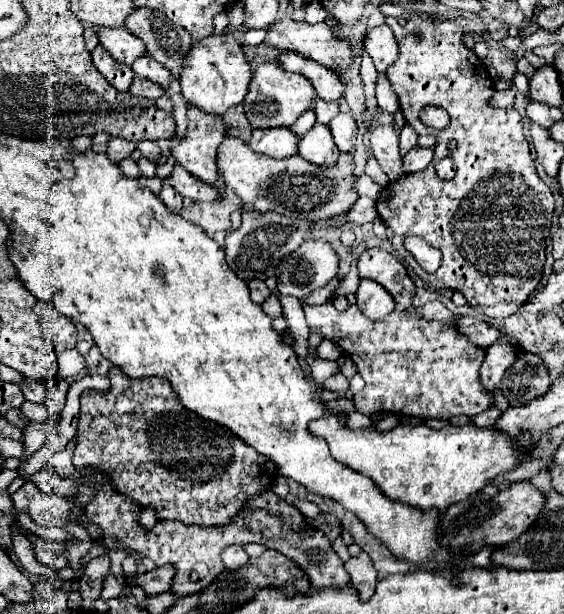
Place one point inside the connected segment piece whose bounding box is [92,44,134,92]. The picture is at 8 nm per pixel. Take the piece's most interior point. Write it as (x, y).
(119, 75)

